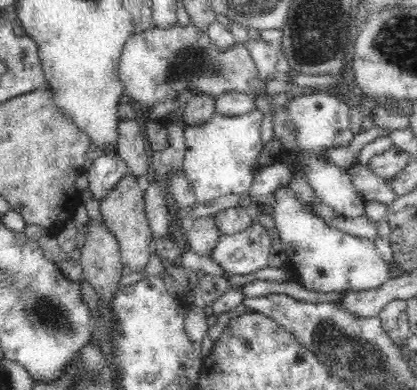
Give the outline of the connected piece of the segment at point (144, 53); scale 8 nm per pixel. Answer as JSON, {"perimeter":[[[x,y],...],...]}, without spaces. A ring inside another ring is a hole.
{"perimeter":[[[192,22],[187,27],[177,26],[167,30],[154,26],[131,35],[122,47],[118,73],[124,88],[124,95],[129,96],[133,101],[139,101],[144,108],[166,97],[177,98],[185,91],[209,95],[215,100],[233,91],[258,96],[265,93],[267,83],[258,73],[257,66],[245,44],[236,43],[227,51],[221,51],[209,39],[206,30],[200,30]]]}

